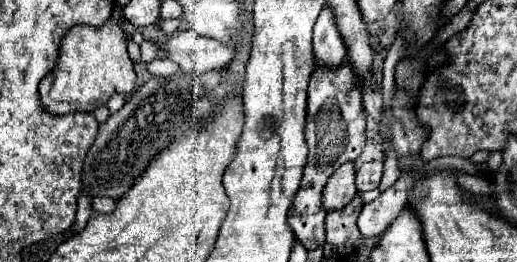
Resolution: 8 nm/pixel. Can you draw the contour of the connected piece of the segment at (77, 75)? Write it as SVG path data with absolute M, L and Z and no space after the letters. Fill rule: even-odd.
M108 20L102 28L74 26L60 46L60 60L56 70L40 84L40 100L48 114L66 116L72 112L94 112L114 94L130 96L136 90L136 72L126 52L124 30L120 24Z

